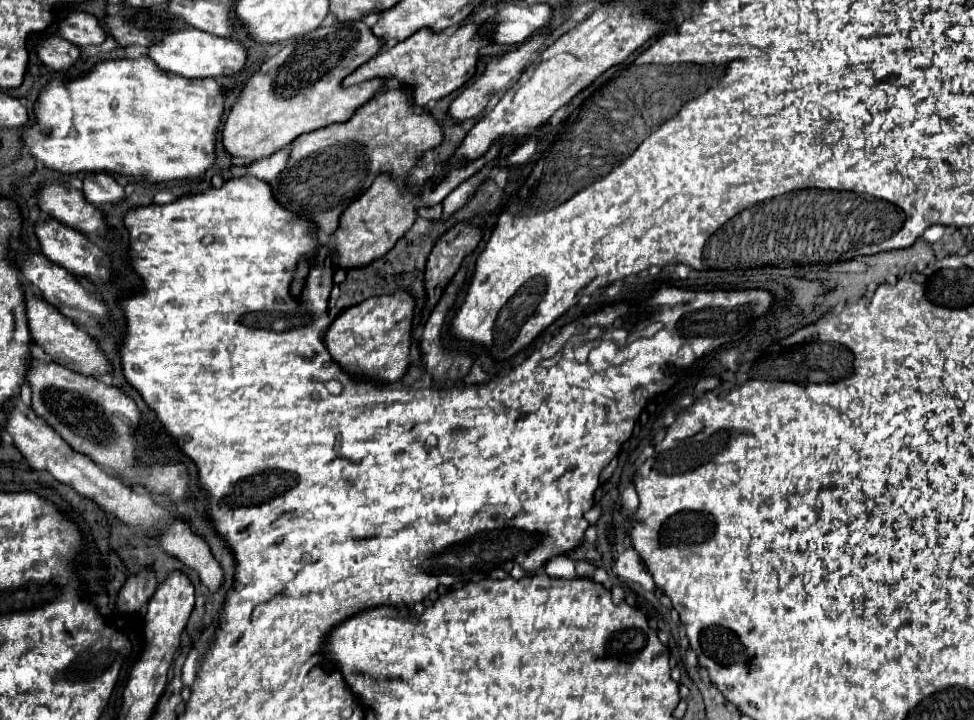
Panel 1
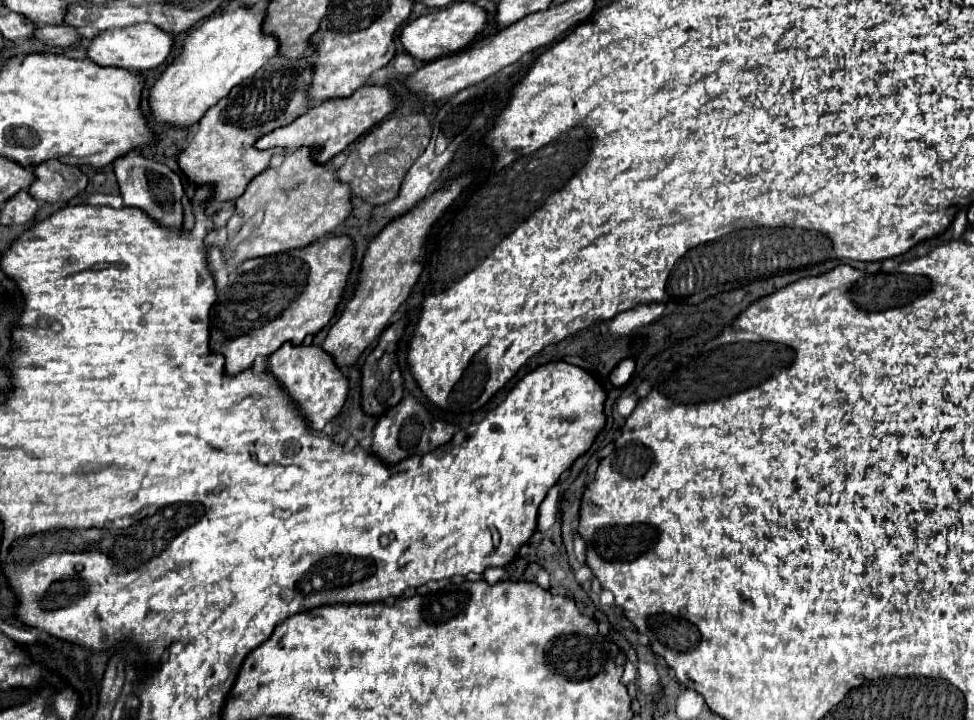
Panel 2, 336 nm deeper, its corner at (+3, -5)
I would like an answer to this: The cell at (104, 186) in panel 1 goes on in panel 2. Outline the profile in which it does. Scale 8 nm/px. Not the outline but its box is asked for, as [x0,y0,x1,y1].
[29,159,87,203]

